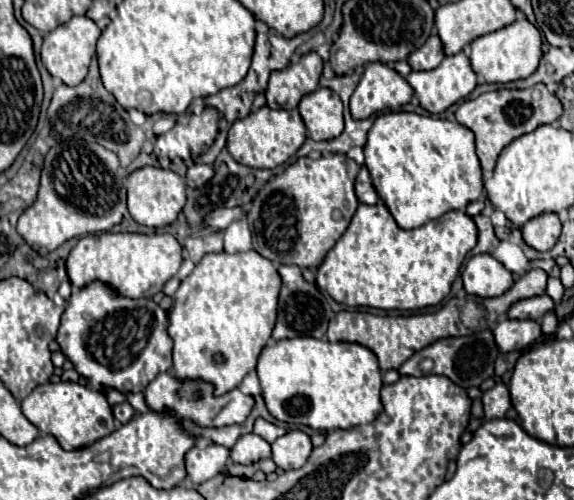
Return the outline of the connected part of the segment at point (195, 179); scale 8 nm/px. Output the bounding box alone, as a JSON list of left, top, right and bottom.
[186,163,214,188]

